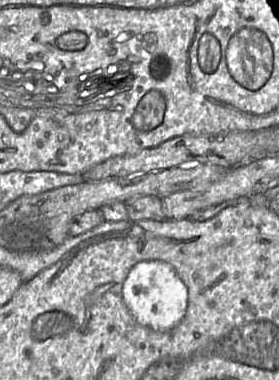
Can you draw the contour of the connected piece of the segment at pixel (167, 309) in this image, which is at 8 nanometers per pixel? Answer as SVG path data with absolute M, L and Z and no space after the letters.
M147 261L136 265L125 280L122 294L135 319L140 324L154 329L168 329L176 325L187 310L186 285L172 266L161 261Z

